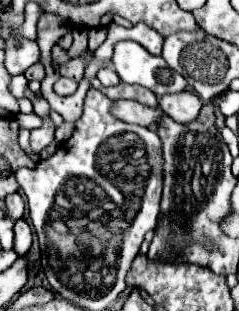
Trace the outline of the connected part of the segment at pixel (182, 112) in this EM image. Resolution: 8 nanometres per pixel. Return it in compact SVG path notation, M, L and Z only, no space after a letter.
M178 92L178 94L162 96L158 100L158 108L164 114L168 114L172 120L176 120L180 124L188 124L198 118L202 102L194 92Z

